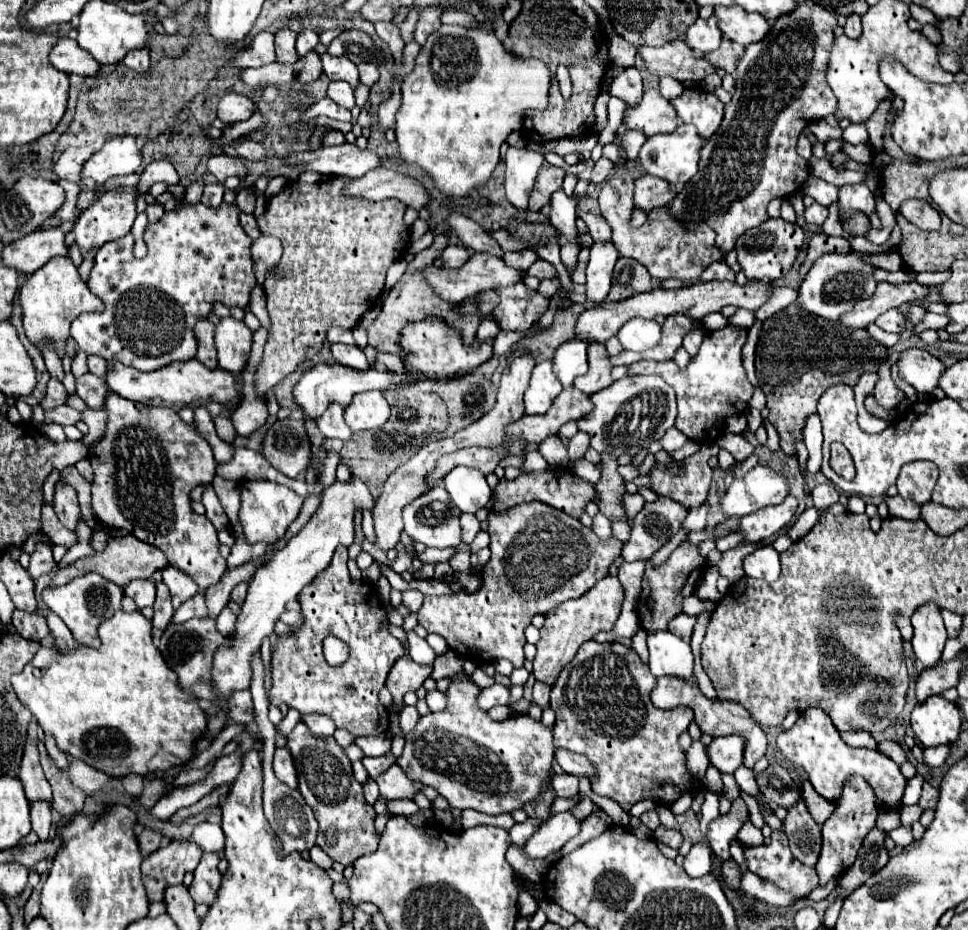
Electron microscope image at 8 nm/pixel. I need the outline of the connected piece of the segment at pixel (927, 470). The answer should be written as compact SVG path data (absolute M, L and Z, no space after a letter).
M932 461L906 463L898 475L898 493L920 505L930 501L932 489L938 481L938 467Z

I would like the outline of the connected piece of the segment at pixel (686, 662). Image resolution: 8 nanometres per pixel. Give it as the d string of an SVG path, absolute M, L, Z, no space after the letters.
M670 631L648 633L648 653L650 653L648 665L654 677L674 675L674 677L694 681L692 649L688 643L684 643L674 633Z

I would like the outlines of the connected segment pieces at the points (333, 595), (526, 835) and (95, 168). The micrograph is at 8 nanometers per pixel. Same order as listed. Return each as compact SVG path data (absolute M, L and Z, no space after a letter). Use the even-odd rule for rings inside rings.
M340 545L334 551L334 559L328 565L328 569L322 571L312 585L302 589L300 609L302 609L304 623L300 627L292 627L290 637L288 635L278 637L278 641L274 645L272 667L270 667L272 687L270 687L268 699L276 707L286 703L288 707L294 707L300 715L326 713L334 719L336 727L342 727L342 729L350 731L352 735L368 737L368 735L378 735L378 731L386 729L384 725L390 723L388 721L388 709L380 703L378 691L384 687L384 681L386 681L392 665L404 655L404 647L388 631L390 623L388 623L388 617L386 617L386 609L384 609L384 605L382 605L382 601L376 593L376 587L372 583L366 583L366 581L354 581L348 573L346 561L348 561L348 549ZM329 635L342 639L350 647L350 657L340 667L330 667L324 659L322 643Z
M528 818L524 823L516 823L509 831L511 843L523 847L542 823L540 819L534 818Z
M112 137L100 151L86 159L80 177L90 177L102 185L108 177L134 173L140 167L140 161L142 153L138 151L134 137Z

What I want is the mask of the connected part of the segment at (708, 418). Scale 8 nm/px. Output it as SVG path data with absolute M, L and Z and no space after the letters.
M728 325L704 337L698 355L686 369L678 369L674 361L638 361L630 365L628 375L662 375L662 367L668 367L668 385L676 391L678 399L676 427L692 441L712 443L730 415L746 413L748 401L754 395L754 387L750 387L750 381L746 379L746 371L742 367L742 347L746 343L746 337L748 329Z

